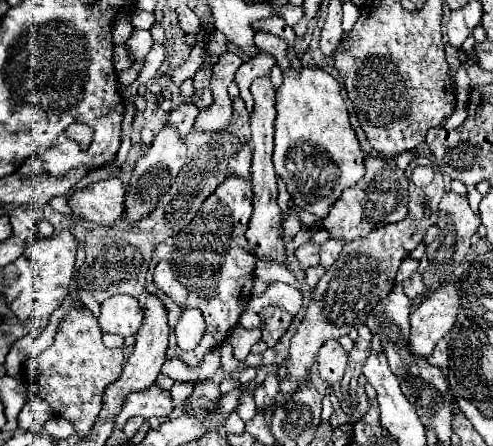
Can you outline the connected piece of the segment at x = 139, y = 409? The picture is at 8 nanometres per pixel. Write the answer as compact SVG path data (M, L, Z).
M152 385L152 387L148 387L146 391L130 393L130 395L126 397L124 409L122 409L122 413L116 417L116 427L122 429L124 423L128 421L128 417L134 417L134 415L140 415L140 417L144 417L144 419L166 417L166 415L170 415L172 409L174 409L174 405L172 405L172 395L170 395L170 391Z

